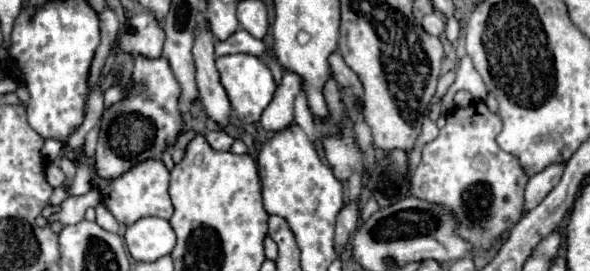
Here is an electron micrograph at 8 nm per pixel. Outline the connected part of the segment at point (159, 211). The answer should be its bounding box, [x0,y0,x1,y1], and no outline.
[61,144,173,226]

